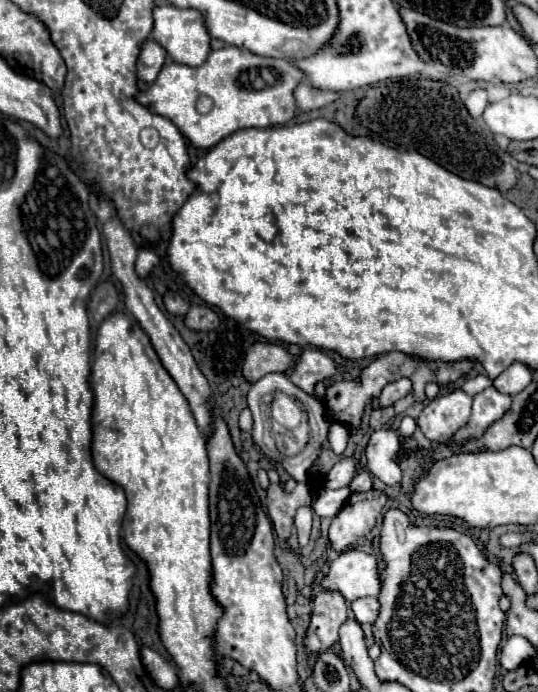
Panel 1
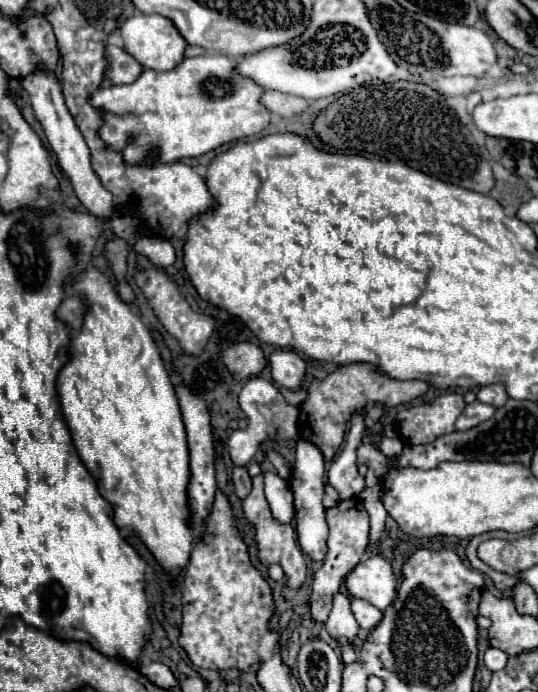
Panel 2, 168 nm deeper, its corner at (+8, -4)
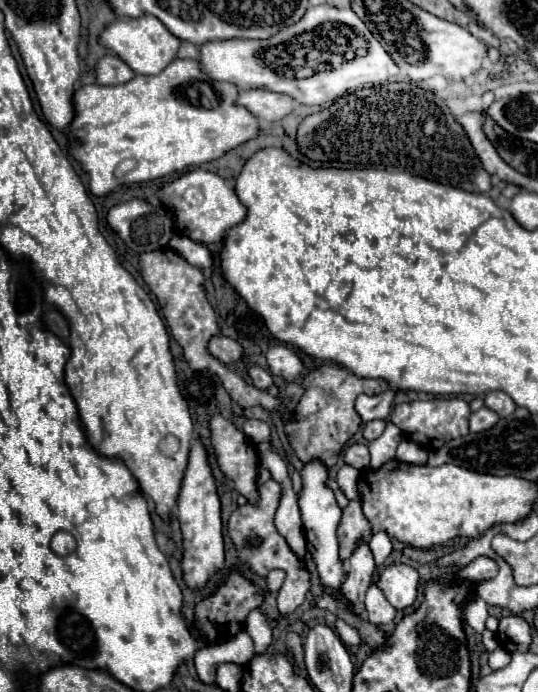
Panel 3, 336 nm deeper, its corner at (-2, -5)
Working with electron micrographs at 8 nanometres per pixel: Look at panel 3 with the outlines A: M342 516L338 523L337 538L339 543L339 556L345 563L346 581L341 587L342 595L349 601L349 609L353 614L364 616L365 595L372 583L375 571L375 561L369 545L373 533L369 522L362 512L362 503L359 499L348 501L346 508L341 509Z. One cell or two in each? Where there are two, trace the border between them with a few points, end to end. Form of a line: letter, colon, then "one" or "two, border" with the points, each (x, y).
A: two, border (368, 541), (361, 538), (344, 561)

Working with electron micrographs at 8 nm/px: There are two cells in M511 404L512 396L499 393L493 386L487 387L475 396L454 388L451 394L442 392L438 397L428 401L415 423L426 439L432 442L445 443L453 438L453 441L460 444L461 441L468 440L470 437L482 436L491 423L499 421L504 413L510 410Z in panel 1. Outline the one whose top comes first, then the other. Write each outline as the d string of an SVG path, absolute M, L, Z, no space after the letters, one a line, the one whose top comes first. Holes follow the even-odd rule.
M493 386L473 396L471 416L465 427L458 429L453 441L460 444L470 437L478 438L491 423L499 421L510 410L512 396L499 393Z
M454 388L451 394L442 392L428 401L415 423L426 439L445 443L467 425L472 405L473 396Z

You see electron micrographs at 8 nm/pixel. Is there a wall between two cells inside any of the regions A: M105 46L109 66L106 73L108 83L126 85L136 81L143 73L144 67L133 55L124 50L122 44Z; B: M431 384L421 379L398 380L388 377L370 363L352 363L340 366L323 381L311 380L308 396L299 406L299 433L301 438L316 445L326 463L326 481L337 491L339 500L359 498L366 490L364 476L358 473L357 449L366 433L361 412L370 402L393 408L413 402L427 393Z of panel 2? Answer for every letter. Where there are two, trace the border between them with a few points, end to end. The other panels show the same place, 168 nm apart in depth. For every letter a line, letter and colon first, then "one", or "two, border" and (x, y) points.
A: one
B: two, border (360, 412), (357, 412), (350, 419), (341, 449), (329, 463)

